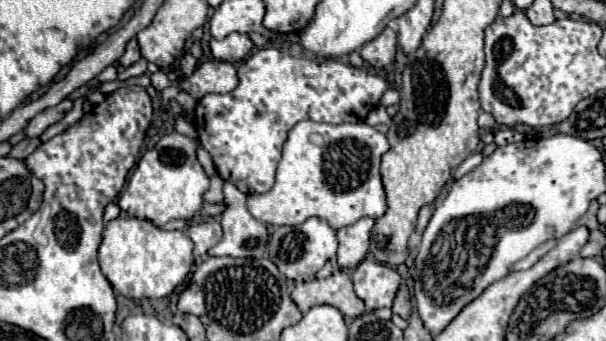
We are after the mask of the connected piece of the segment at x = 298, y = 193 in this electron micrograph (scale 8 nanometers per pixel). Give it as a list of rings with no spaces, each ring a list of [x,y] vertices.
[[[303,120],[289,130],[287,142],[283,146],[283,160],[279,162],[275,186],[265,194],[251,194],[247,198],[247,210],[261,222],[271,226],[297,226],[305,222],[311,216],[323,218],[329,222],[333,230],[339,230],[343,226],[351,226],[363,216],[379,218],[387,210],[387,200],[379,176],[379,160],[389,150],[387,136],[375,130],[373,126],[365,122],[357,124],[323,124],[313,120]]]

